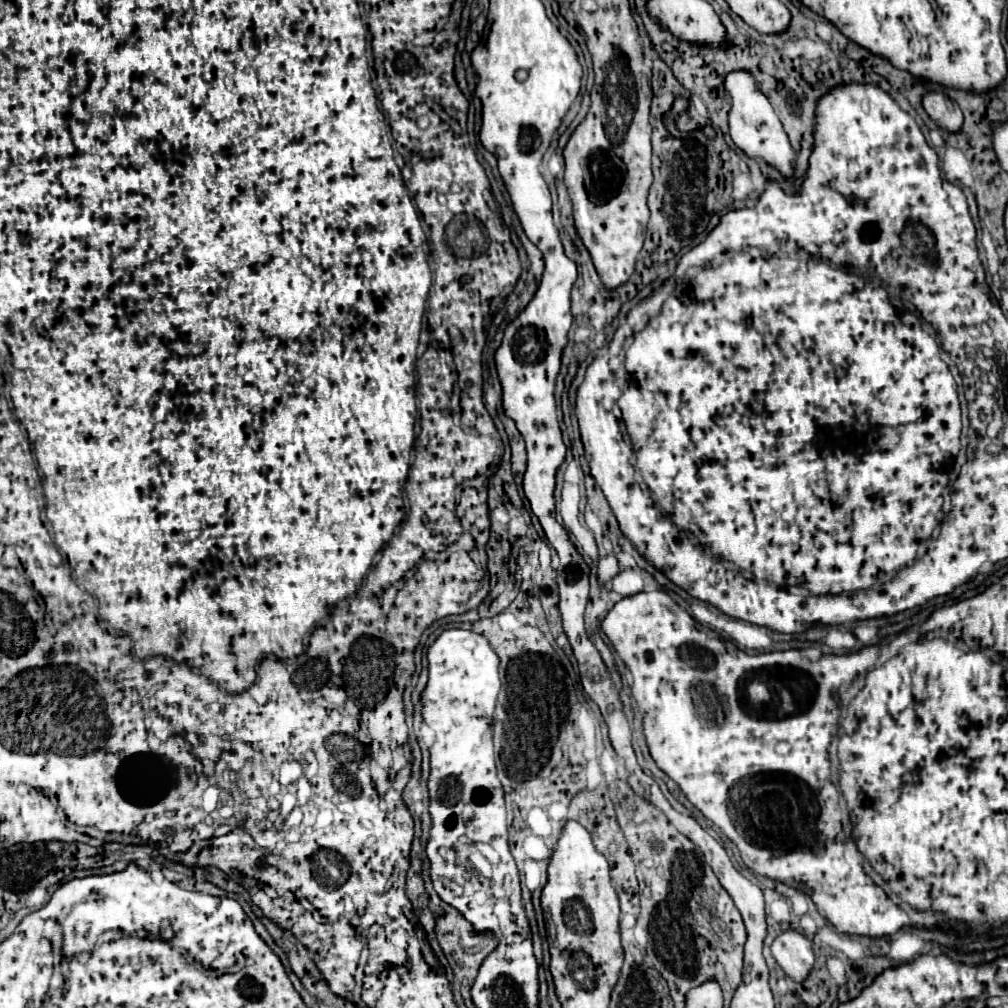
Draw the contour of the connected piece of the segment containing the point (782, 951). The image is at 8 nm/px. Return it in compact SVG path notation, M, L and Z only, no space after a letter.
M786 930L772 942L772 956L780 968L796 982L802 982L814 966L812 940L796 930Z

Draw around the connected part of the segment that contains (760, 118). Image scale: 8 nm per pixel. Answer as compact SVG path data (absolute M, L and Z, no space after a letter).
M732 70L726 74L724 80L726 94L730 96L732 108L728 112L730 136L738 148L746 152L750 158L764 158L768 164L776 166L784 176L792 178L792 160L794 152L788 142L788 136L770 104L766 94L758 88L758 82L750 70Z

